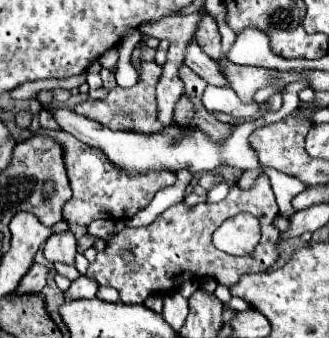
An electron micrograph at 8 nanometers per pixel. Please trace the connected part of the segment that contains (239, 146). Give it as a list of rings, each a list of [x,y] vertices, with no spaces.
[[[294,82],[290,84],[282,96],[284,96],[284,106],[278,110],[278,112],[266,112],[264,116],[256,118],[256,120],[250,120],[246,124],[240,124],[240,126],[232,126],[232,134],[216,144],[212,142],[200,128],[196,138],[192,140],[190,136],[184,136],[180,134],[180,130],[176,130],[176,126],[166,126],[164,132],[156,132],[156,134],[136,134],[136,132],[124,132],[124,130],[108,130],[84,116],[78,116],[76,112],[68,110],[68,108],[50,108],[48,104],[44,104],[44,108],[48,112],[52,112],[54,120],[58,122],[58,126],[76,136],[80,142],[86,142],[94,148],[100,148],[116,166],[124,168],[124,170],[130,170],[130,172],[146,172],[146,170],[172,170],[172,172],[178,172],[180,168],[188,168],[188,170],[194,170],[194,174],[204,174],[204,172],[214,172],[218,168],[238,168],[238,170],[256,170],[256,168],[262,168],[260,162],[256,162],[256,152],[248,146],[248,136],[260,128],[260,126],[266,126],[266,124],[272,124],[272,122],[278,122],[282,120],[286,114],[294,112],[298,108],[298,92],[304,88],[306,84],[304,82]]]

